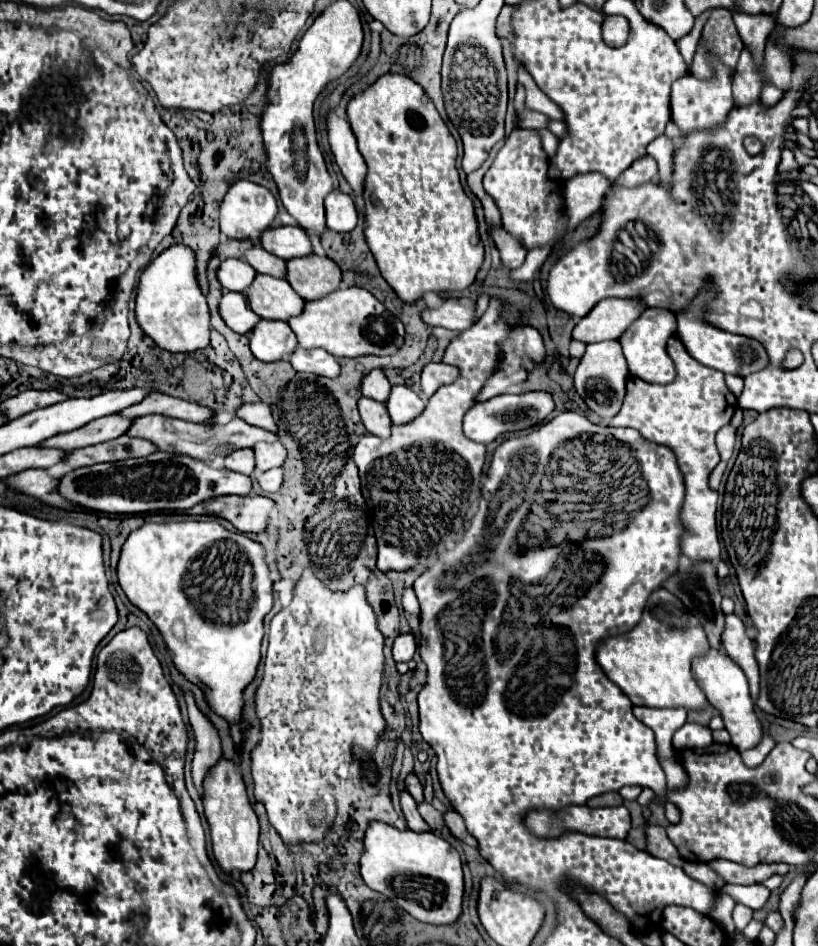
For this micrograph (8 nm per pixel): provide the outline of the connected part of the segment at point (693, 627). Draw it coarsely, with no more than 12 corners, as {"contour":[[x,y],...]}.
{"contour":[[650,593],[642,619],[596,661],[644,707],[702,709],[690,673],[710,649],[676,595]]}

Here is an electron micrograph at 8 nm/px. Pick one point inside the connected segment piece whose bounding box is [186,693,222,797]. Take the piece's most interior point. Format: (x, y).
(207, 748)

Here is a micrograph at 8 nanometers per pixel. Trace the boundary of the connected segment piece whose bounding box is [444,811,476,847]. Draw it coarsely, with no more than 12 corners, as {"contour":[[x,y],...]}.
{"contour":[[446,811],[444,821],[454,837],[476,847],[476,839],[464,829],[464,819],[456,811]]}

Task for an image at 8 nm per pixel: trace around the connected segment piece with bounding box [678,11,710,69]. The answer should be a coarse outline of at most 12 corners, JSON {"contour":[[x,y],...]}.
{"contour":[[708,13],[696,21],[692,33],[678,41],[688,69],[696,53],[698,39]]}

